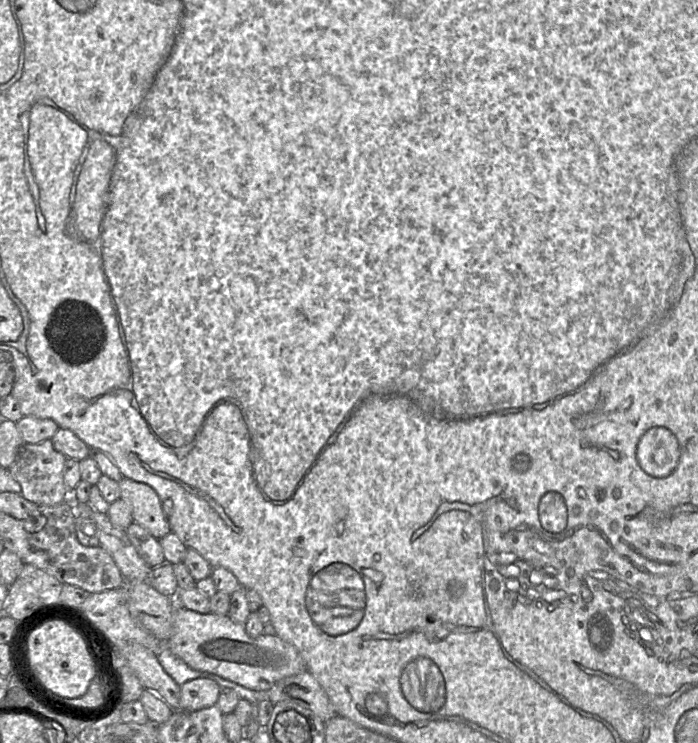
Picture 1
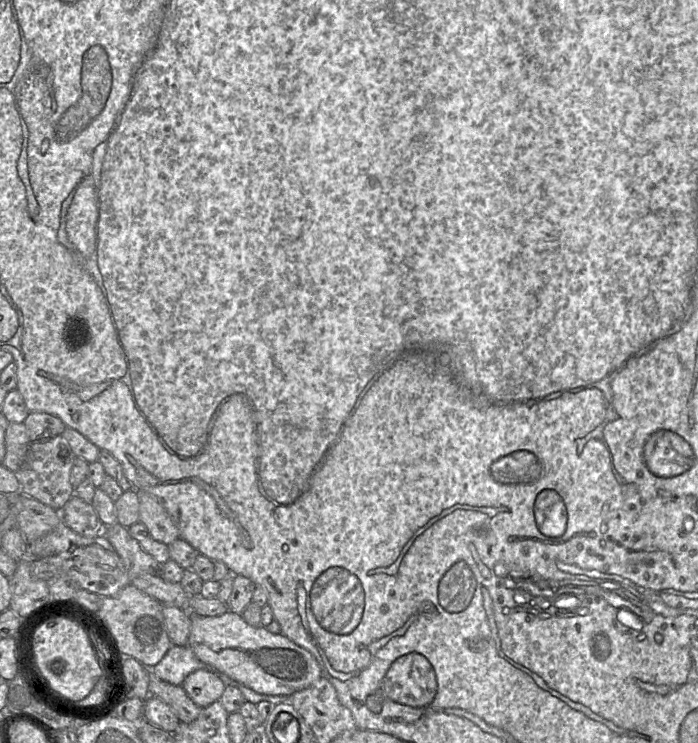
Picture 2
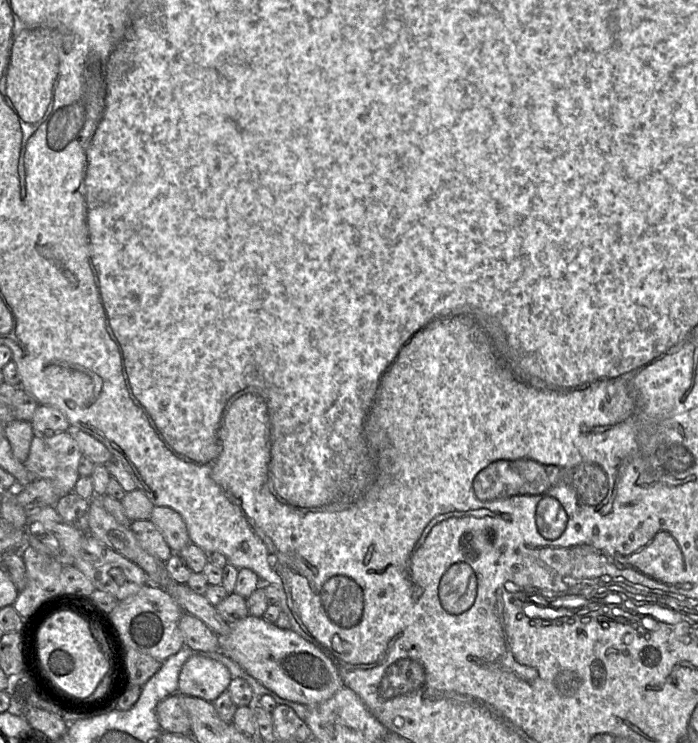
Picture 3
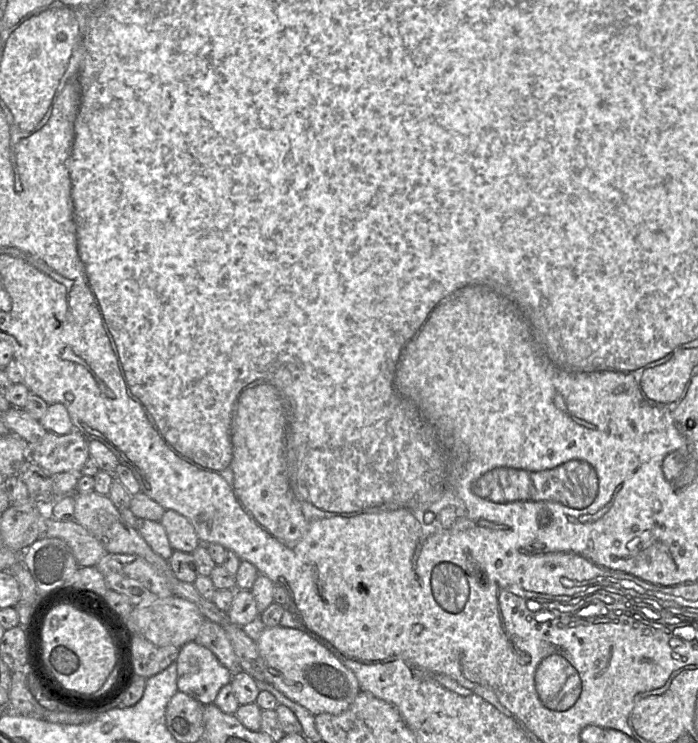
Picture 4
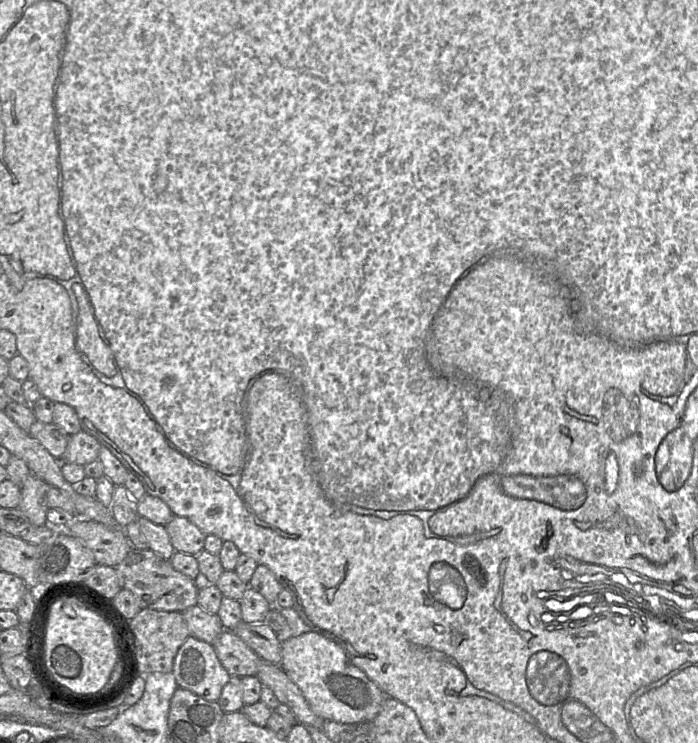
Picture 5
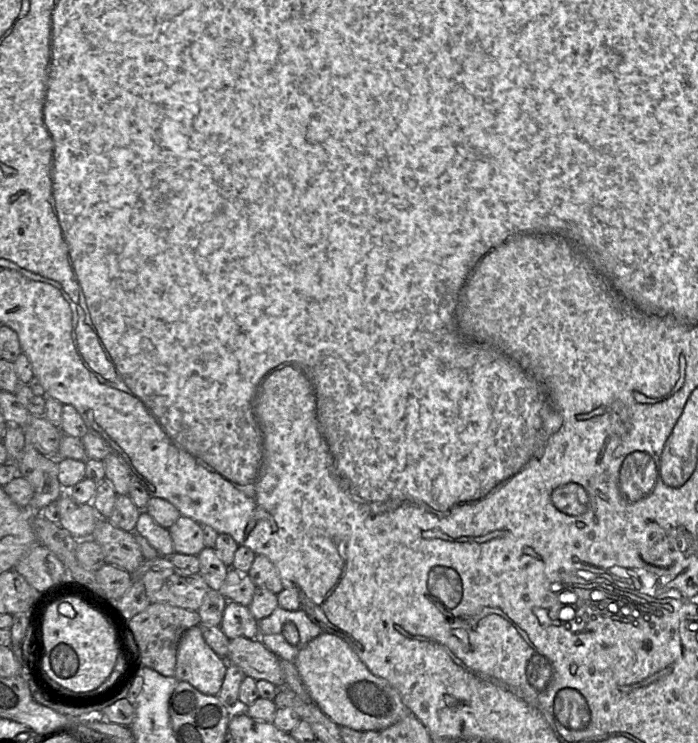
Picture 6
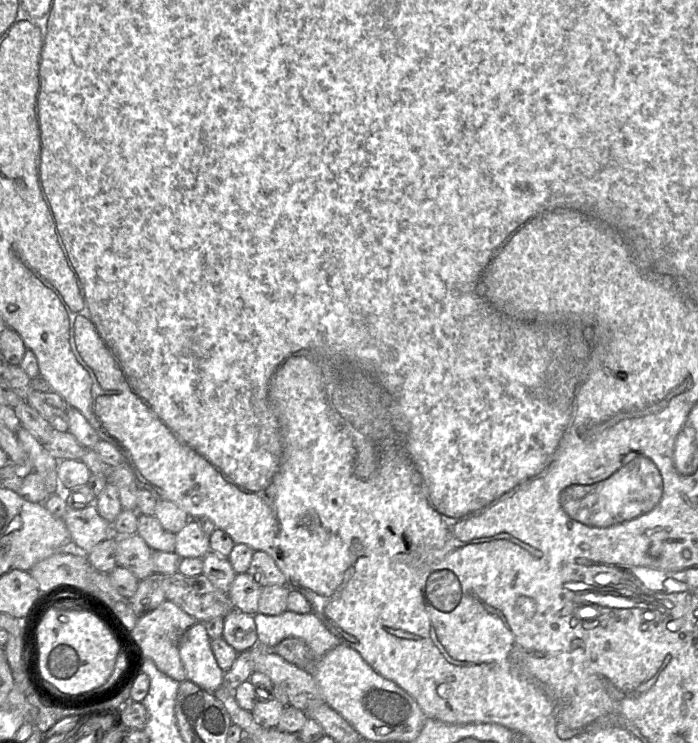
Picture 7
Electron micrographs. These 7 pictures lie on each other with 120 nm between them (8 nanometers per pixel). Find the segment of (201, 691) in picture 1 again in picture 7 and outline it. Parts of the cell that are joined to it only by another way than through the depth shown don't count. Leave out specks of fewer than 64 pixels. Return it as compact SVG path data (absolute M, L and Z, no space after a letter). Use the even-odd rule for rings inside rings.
M196 622L183 634L179 656L186 680L212 693L222 686L225 672L217 664L203 623Z

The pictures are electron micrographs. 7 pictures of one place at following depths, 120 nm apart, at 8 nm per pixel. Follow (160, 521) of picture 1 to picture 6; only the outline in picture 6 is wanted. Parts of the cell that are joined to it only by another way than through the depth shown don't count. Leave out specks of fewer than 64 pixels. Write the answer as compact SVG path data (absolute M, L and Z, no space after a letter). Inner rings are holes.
M180 516L168 530L176 554L198 556L206 547L202 526L191 518Z

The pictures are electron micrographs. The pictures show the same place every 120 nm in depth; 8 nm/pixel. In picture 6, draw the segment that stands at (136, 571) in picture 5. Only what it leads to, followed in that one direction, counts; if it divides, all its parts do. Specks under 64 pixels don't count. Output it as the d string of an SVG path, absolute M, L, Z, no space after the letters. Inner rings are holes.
M170 557L144 560L133 572L133 581L140 581L150 603L165 603L198 611L209 586L200 574L187 574L177 569Z

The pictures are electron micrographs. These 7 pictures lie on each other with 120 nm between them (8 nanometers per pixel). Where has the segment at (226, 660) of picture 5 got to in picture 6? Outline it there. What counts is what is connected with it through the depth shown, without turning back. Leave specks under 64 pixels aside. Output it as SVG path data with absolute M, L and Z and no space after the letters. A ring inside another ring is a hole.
M237 637L230 640L227 662L238 666L256 681L267 680L277 688L285 686L279 657L259 639Z

